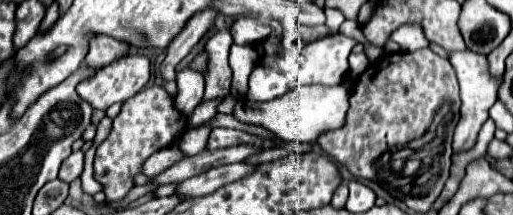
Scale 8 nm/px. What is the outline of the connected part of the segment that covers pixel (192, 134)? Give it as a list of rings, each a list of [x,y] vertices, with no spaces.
[[[200,125],[199,128],[193,128],[193,130],[187,130],[179,142],[179,150],[185,154],[185,156],[193,156],[197,152],[201,152],[205,148],[205,142],[207,142],[207,136],[211,132],[209,125]]]

